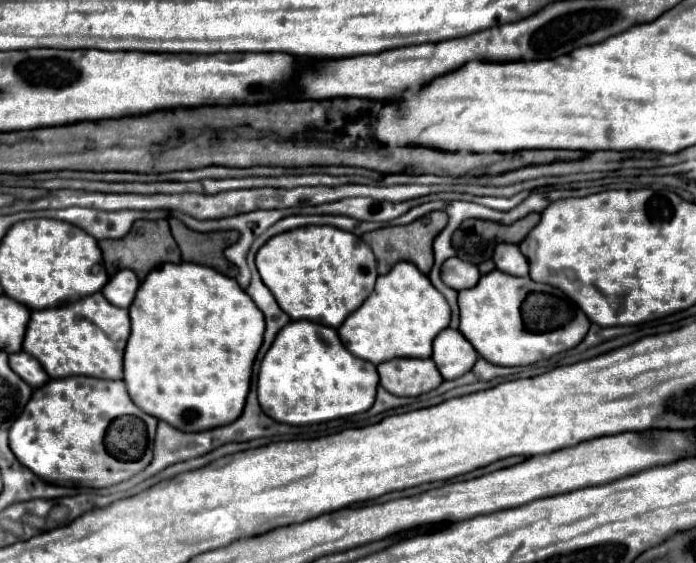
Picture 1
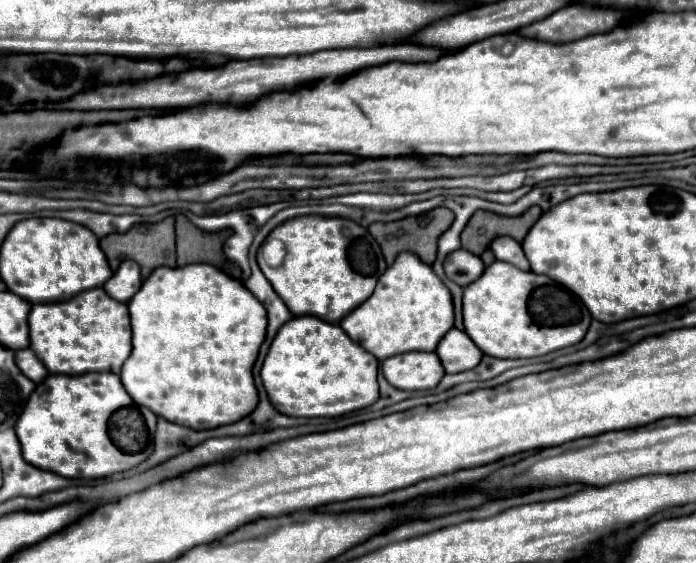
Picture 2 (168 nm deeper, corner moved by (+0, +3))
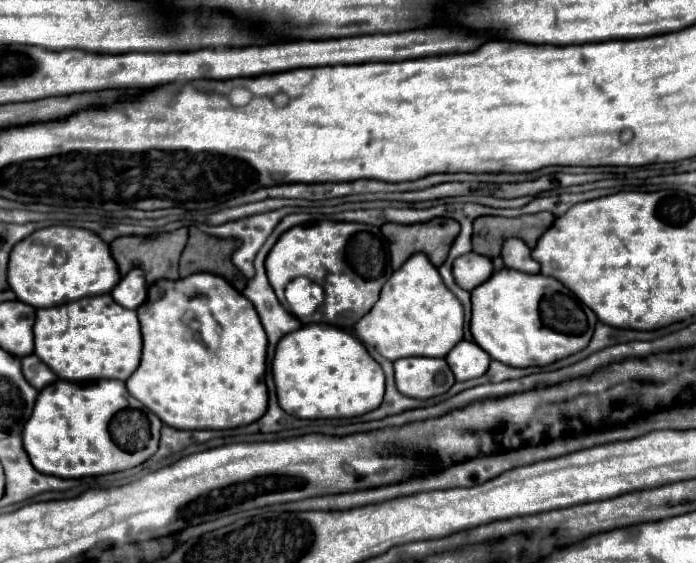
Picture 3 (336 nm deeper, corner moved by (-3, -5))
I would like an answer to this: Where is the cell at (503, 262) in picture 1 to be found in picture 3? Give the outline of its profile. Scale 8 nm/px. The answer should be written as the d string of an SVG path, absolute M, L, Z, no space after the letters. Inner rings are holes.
M518 238L506 240L506 244L502 246L502 254L500 256L502 256L506 268L518 270L518 272L526 272L526 274L538 274L540 272L540 264L536 260L532 260L530 248Z

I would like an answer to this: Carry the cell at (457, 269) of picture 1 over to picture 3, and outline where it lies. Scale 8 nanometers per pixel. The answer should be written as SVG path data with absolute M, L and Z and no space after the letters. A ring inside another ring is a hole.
M470 252L470 254L454 260L452 274L454 274L456 284L470 292L472 288L480 286L482 282L486 282L492 276L492 260Z

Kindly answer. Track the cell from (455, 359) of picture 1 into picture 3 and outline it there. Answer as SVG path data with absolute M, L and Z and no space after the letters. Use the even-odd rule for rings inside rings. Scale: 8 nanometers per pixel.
M460 340L446 356L446 362L450 364L450 370L458 382L482 376L488 370L490 360L492 358L478 344L468 340Z

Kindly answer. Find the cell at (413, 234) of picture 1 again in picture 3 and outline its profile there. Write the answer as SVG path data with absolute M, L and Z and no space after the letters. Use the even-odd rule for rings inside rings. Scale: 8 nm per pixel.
M434 218L430 222L410 226L384 224L380 232L388 240L394 270L416 252L426 254L434 266L440 266L448 256L452 240L460 232L460 224L452 218Z

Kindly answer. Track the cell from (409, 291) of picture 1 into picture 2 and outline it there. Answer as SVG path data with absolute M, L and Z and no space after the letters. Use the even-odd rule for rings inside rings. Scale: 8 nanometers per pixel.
M403 252L383 272L375 292L345 316L339 326L377 360L385 360L403 352L435 350L441 338L453 328L453 320L453 300L447 286L419 256Z

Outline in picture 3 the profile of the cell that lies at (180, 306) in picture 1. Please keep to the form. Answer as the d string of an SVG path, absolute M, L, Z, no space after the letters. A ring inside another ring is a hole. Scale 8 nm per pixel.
M194 274L188 278L156 282L164 290L158 300L146 300L138 308L142 328L142 362L126 380L128 392L146 404L164 424L180 430L226 430L256 422L268 404L266 392L266 332L250 300L236 292L216 274Z

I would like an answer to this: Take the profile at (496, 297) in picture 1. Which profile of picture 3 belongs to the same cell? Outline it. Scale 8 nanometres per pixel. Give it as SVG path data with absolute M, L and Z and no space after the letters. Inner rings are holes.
M502 268L470 294L470 332L474 342L494 360L514 368L546 366L584 350L598 322L596 314L564 284L542 274L522 274Z

